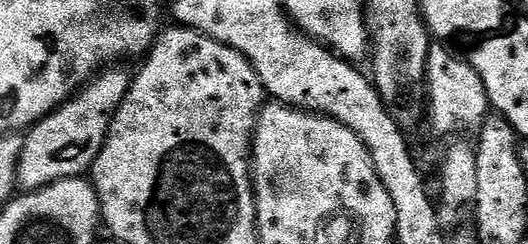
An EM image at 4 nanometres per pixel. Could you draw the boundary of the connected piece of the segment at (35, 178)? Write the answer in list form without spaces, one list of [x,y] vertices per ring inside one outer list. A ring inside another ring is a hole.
[[[113,65],[102,70],[76,97],[28,128],[21,145],[21,160],[17,162],[17,186],[22,192],[38,191],[64,179],[84,176],[92,168],[95,157],[105,148],[113,114],[129,91],[131,75],[121,67],[124,66]]]

